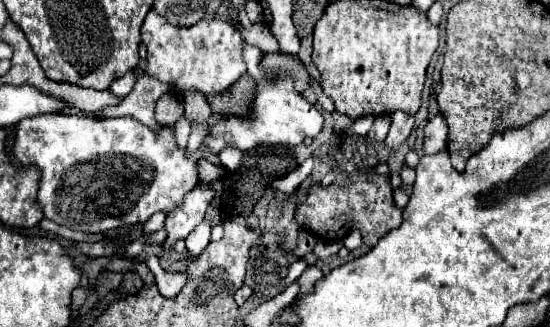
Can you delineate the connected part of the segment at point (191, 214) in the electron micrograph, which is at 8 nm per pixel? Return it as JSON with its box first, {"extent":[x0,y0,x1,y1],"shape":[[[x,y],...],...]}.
{"extent":[162,183,216,253],"shape":[[[200,183],[196,189],[192,189],[192,191],[184,197],[184,203],[182,203],[174,213],[170,213],[170,215],[166,217],[168,239],[164,241],[164,249],[162,249],[162,253],[172,251],[172,243],[174,243],[176,239],[186,239],[186,237],[188,237],[188,233],[190,233],[190,231],[204,219],[206,209],[208,209],[208,205],[210,205],[210,201],[212,201],[214,195],[216,195],[216,191],[210,187],[210,183]]]}

